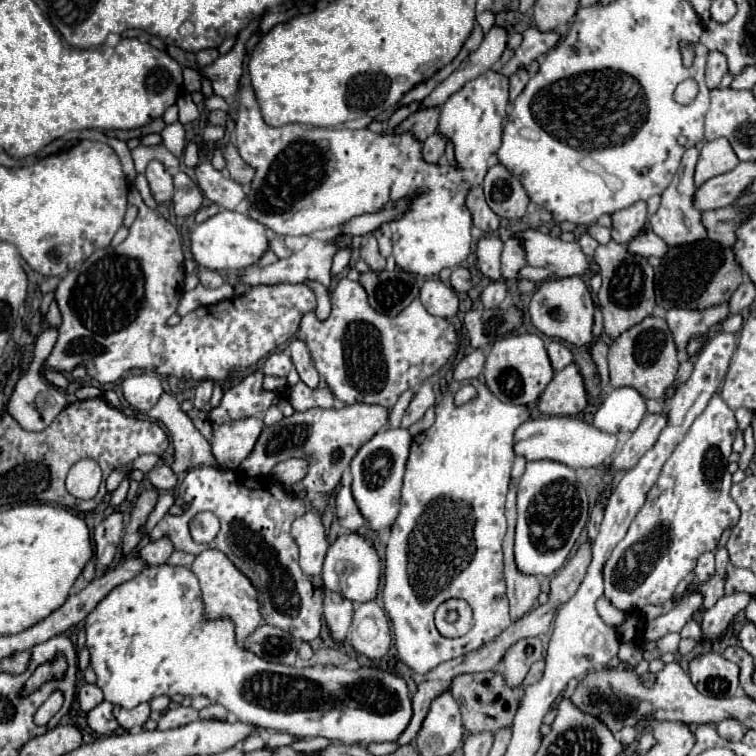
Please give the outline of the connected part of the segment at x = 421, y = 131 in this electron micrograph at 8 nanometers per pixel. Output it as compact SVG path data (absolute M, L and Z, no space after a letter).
M425 107L415 113L411 113L399 127L397 131L411 131L419 141L425 141L429 135L437 131L439 123L439 107Z

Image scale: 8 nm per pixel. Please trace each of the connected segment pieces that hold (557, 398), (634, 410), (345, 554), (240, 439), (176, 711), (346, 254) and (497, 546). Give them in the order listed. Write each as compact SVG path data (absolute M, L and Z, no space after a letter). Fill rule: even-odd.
M575 363L557 371L537 401L545 415L577 415L587 407L587 391Z
M633 387L613 389L599 411L593 425L607 433L631 433L643 421L647 409L645 399Z
M349 533L349 535L341 535L337 537L325 557L323 563L323 585L329 591L337 591L341 593L345 599L351 601L371 601L377 595L377 587L379 587L379 577L381 577L381 559L373 547L373 543L369 539L365 539L359 533Z
M261 417L239 419L215 427L211 449L219 467L237 469L239 463L247 459L247 455L251 455L251 447L255 447L255 439L259 439L259 431L263 431Z
M175 705L171 709L167 709L161 719L159 719L159 729L175 729L175 727L181 727L181 725L187 725L191 723L193 719L197 719L199 713L193 709L193 707L183 707L183 705Z
M339 249L337 255L335 255L335 259L333 259L333 269L331 269L331 273L333 273L333 275L339 275L339 273L349 265L349 261L351 261L351 251L349 251L349 249Z
M481 379L453 381L449 393L441 399L441 403L437 403L435 411L435 423L425 433L417 435L411 445L411 455L401 489L401 511L391 527L391 535L387 541L383 587L383 605L393 621L397 653L401 661L419 675L425 675L443 661L479 649L511 625L505 597L507 585L503 579L501 551L501 543L505 537L503 509L507 485L511 479L511 465L515 459L513 431L529 419L527 407L499 401L495 395L491 395L489 387ZM467 383L477 389L477 397L465 405L455 405L453 395L459 387ZM449 599L463 599L473 609L475 625L465 637L449 639L443 637L435 627L435 609Z

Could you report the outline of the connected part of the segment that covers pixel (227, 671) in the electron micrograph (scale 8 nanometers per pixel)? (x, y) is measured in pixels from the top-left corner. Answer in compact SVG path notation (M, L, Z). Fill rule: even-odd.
M159 565L159 567L145 567L135 579L115 587L85 619L85 633L87 633L87 649L91 653L91 667L97 673L97 685L103 691L105 699L111 701L113 705L119 705L123 709L131 709L137 707L139 703L149 703L151 699L159 697L159 695L187 695L187 697L197 697L197 695L205 695L209 697L213 703L221 703L227 711L231 711L239 721L251 723L255 727L263 727L263 729L273 729L273 731L285 731L291 733L295 737L327 737L331 741L337 743L385 743L385 741L397 741L399 735L405 731L409 719L411 719L411 699L409 699L409 691L407 691L407 683L403 677L397 677L393 673L381 671L381 669L359 669L359 671L347 671L343 667L289 667L289 665L281 665L281 663L271 663L265 661L261 657L257 657L255 653L247 651L245 647L237 645L235 639L235 625L231 623L231 619L203 619L203 599L201 599L201 589L199 589L199 579L195 579L195 573L189 567L171 567L171 565Z

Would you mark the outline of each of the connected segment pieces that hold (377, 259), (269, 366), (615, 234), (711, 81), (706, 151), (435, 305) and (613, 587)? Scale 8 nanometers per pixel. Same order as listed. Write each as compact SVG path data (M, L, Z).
M369 235L363 245L361 245L361 259L369 265L369 269L373 269L375 273L385 269L385 257L381 257L379 249L377 249L377 239L375 235Z
M277 351L271 353L263 365L263 373L265 375L277 375L277 377L287 377L289 371L293 369L291 357L285 351Z
M645 201L633 203L631 207L623 209L623 211L615 211L611 215L613 221L613 229L611 229L611 237L617 243L629 243L633 237L637 237L645 223L647 223L647 205Z
M709 51L709 59L707 59L707 87L713 89L719 85L723 73L727 71L727 57L721 51Z
M719 137L713 141L705 141L701 147L701 153L699 153L697 169L695 169L695 185L699 187L707 179L727 173L737 165L739 165L739 159L727 139Z
M427 279L421 287L421 303L435 317L453 317L459 309L455 291L439 279Z
M713 395L705 411L693 421L683 441L675 447L671 457L665 461L659 479L655 483L657 499L645 501L645 505L635 515L627 535L617 543L615 551L603 565L605 579L605 595L611 603L621 611L635 611L645 607L647 603L665 603L675 593L675 587L687 579L693 571L695 561L705 551L715 551L725 529L733 529L739 521L739 507L731 499L731 473L727 471L731 443L735 437L737 421L733 411L723 403L719 395Z

